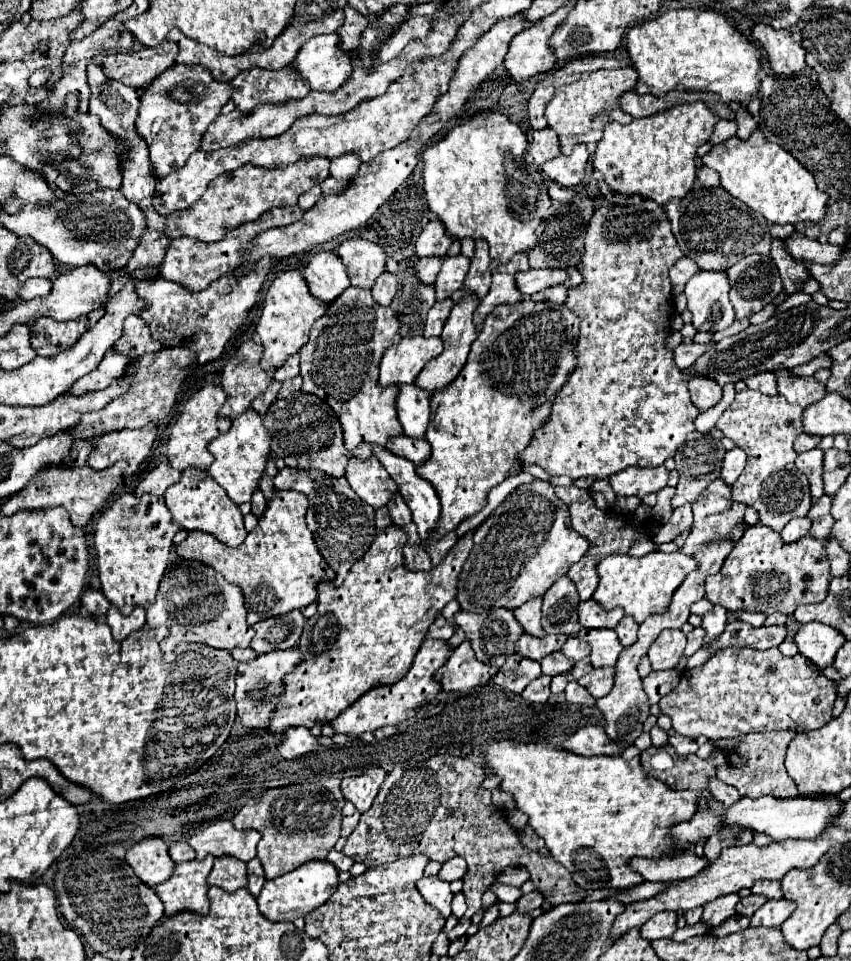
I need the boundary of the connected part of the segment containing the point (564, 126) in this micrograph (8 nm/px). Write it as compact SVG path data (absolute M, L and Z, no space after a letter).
M626 66L626 68L616 68L616 70L596 70L588 76L582 76L580 80L560 86L552 100L546 106L546 120L548 126L558 134L560 138L560 150L562 154L572 154L574 144L590 144L598 142L602 136L602 130L606 124L616 121L621 124L629 124L633 117L624 112L618 106L618 98L634 88L636 82L636 70Z

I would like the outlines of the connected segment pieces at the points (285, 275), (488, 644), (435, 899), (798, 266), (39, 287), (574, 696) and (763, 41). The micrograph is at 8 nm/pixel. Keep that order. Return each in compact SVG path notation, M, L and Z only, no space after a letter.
M298 270L280 272L276 276L276 280L270 284L270 288L268 288L268 292L264 296L262 316L260 316L260 322L256 326L256 334L260 336L260 342L264 346L264 354L262 354L260 366L266 368L266 370L282 366L282 362L290 354L296 354L306 344L310 326L324 312L326 312L326 304L318 302L310 294L310 290L306 286L306 280L302 278L302 274Z
M496 608L496 612L466 612L454 614L456 624L466 632L466 638L476 652L476 658L492 664L496 656L510 656L514 642L522 634L522 626L516 622L512 610Z
M424 876L416 882L418 892L424 896L424 900L434 906L444 918L450 916L450 902L452 902L452 892L450 884L442 882L438 876Z
M772 238L772 252L770 252L774 264L780 270L780 278L784 282L784 294L792 296L796 292L802 292L802 284L810 278L810 272L804 262L790 256L786 250L786 240Z
M28 278L22 288L18 290L18 298L20 300L34 300L38 296L46 296L52 288L50 280L42 280L42 278Z
M576 680L568 682L568 686L566 686L566 698L568 698L568 702L582 704L582 706L590 706L590 704L596 702L596 700L590 696L590 692L588 692L584 686L580 686Z
M756 24L752 36L760 42L762 50L768 56L768 64L776 76L794 76L800 74L804 64L804 48L790 38L788 30L774 30L766 24Z

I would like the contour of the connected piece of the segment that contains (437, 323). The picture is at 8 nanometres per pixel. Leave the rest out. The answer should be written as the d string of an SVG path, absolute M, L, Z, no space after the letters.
M446 298L442 302L436 302L428 310L428 318L426 318L426 324L424 324L424 336L440 336L442 326L444 326L452 306L454 306L454 302L450 298Z

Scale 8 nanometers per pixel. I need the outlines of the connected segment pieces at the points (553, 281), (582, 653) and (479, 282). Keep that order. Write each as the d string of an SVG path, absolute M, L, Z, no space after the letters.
M528 270L528 272L518 272L516 274L516 288L524 294L524 296L532 296L538 290L544 290L548 286L556 286L556 284L564 284L568 278L566 270Z
M570 636L566 640L566 644L562 646L562 654L572 660L572 662L578 662L582 658L586 658L590 654L590 646L586 642L580 642L576 636Z
M476 240L476 250L470 262L470 270L466 274L464 286L468 290L472 290L474 294L478 294L480 298L488 292L490 288L490 256L488 256L488 246L484 240Z

